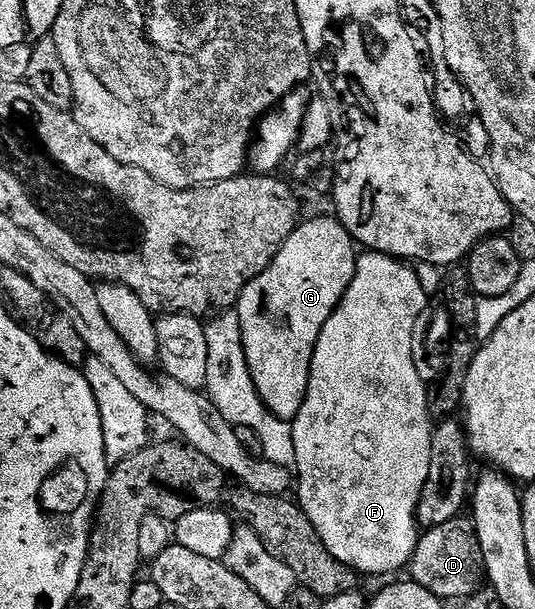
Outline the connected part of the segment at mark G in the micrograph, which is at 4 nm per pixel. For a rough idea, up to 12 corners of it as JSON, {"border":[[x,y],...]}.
{"border":[[338,217],[300,221],[241,292],[249,376],[292,423],[355,275]]}

